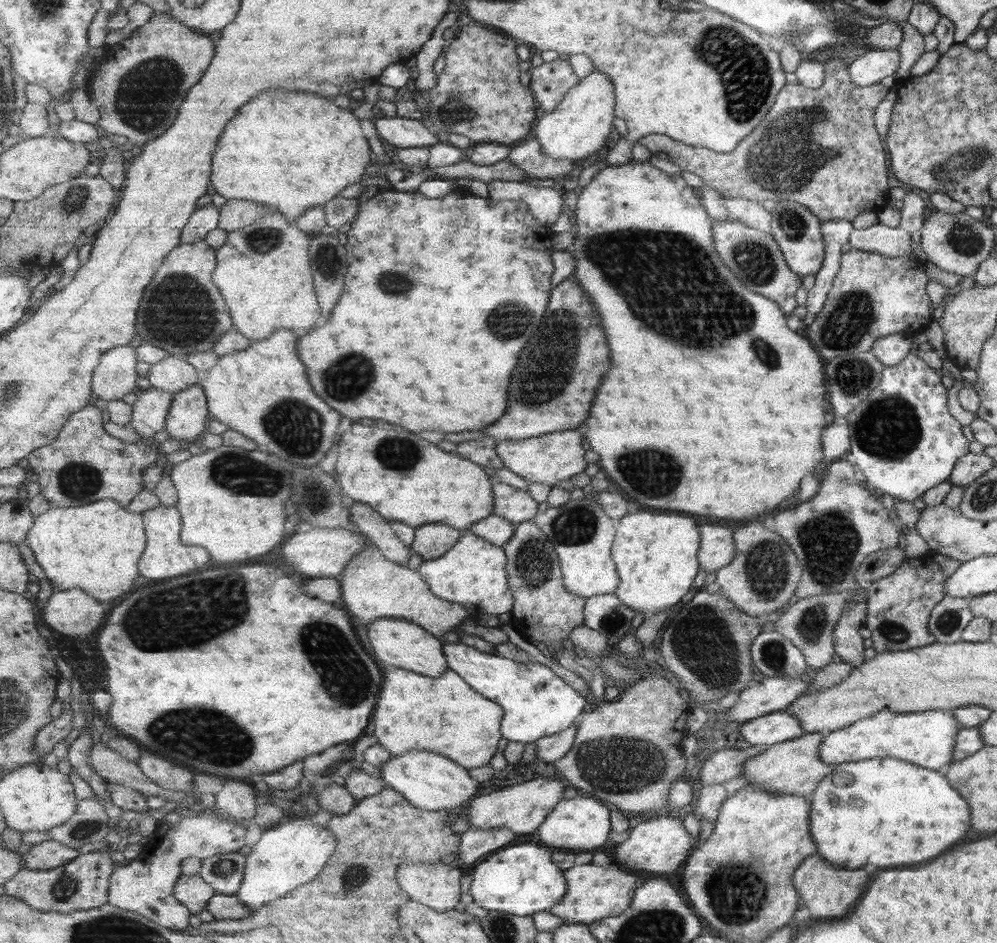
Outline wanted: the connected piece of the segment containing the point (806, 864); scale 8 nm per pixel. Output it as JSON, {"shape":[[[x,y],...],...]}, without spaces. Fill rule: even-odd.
{"shape":[[[815,852],[805,857],[793,871],[791,882],[801,904],[809,909],[811,916],[843,916],[865,890],[869,876],[863,870],[837,870],[825,864]]]}

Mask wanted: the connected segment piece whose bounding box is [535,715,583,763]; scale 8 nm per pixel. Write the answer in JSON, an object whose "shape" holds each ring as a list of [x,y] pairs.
{"shape":[[[583,715],[578,716],[578,720],[571,728],[558,732],[558,734],[544,737],[537,740],[536,745],[536,757],[541,758],[545,762],[557,762],[560,758],[565,757],[573,746],[575,746],[575,740],[577,740],[578,722],[581,722]]]}

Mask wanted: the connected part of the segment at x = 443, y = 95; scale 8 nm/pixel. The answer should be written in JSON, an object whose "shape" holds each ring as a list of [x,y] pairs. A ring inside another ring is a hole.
{"shape":[[[471,21],[462,27],[459,38],[447,50],[447,68],[439,76],[439,82],[430,92],[431,104],[425,108],[427,121],[434,129],[444,130],[467,137],[471,143],[501,143],[513,146],[523,138],[532,135],[533,124],[537,120],[537,104],[533,91],[521,84],[521,60],[517,56],[517,42],[513,37],[505,38],[497,34],[497,29]]]}

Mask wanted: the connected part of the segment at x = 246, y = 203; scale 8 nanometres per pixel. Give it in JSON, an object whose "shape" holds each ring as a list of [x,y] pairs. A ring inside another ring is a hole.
{"shape":[[[226,200],[220,208],[220,227],[228,233],[235,232],[246,226],[251,226],[259,218],[263,218],[269,212],[274,212],[273,208],[269,210],[268,206],[260,202],[253,202],[249,200]]]}

